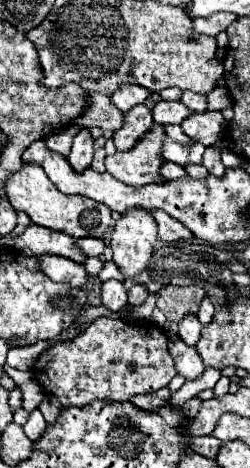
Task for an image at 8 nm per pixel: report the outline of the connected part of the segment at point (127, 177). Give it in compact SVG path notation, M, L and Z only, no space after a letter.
M155 123L153 131L139 141L131 151L117 151L115 155L105 157L107 171L117 177L119 181L139 187L149 183L163 181L159 175L159 167L163 163L161 157L161 143L163 143L165 131L161 125Z

